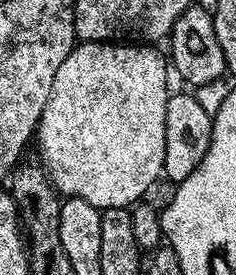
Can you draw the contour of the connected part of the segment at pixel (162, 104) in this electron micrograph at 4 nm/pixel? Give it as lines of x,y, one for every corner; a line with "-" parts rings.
84,41
75,44
73,51
68,55
68,59
64,59
64,63
60,63
60,71
56,71
56,83
52,87
52,95
48,95
48,103
44,107
44,111
40,115
38,120
38,127
36,130
36,145
38,141
38,153
37,156
40,158
41,164
45,166
50,174
50,182
54,184
54,188
58,190
59,194
63,198
67,197
79,197
84,199
84,203
92,203
92,207
97,209
125,209
133,206
135,203
141,202
146,197
145,193
157,183
158,177
163,176
162,168
164,167
164,155
166,154
166,108
170,102
172,96
172,89
166,86
166,69
168,73
168,61
165,56
162,57
157,53
155,46
150,43
107,43
104,41

